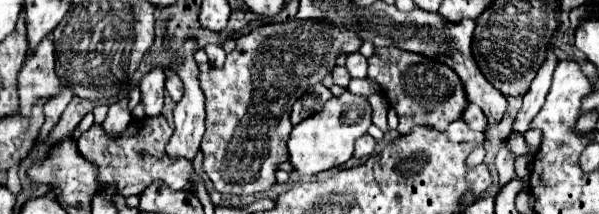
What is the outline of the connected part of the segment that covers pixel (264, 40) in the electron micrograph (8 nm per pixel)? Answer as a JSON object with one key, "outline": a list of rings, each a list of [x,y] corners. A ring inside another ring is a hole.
{"outline":[[[288,21],[284,25],[270,23],[252,29],[248,35],[236,39],[236,49],[226,55],[226,63],[220,69],[200,73],[200,89],[204,93],[206,107],[206,133],[202,141],[204,171],[214,183],[214,189],[230,195],[250,195],[268,191],[276,183],[276,169],[288,161],[286,141],[292,131],[290,109],[298,97],[302,97],[314,83],[320,83],[334,67],[338,55],[350,55],[362,45],[360,37],[342,27],[324,27],[318,21]]]}

